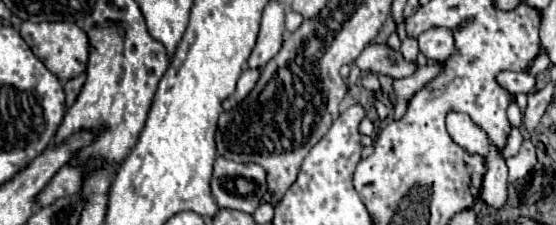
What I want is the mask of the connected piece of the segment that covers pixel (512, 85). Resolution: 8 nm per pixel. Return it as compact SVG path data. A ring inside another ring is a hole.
M502 71L498 75L498 83L508 89L510 93L518 95L518 93L530 93L536 85L536 77L530 73L512 73L512 71Z

